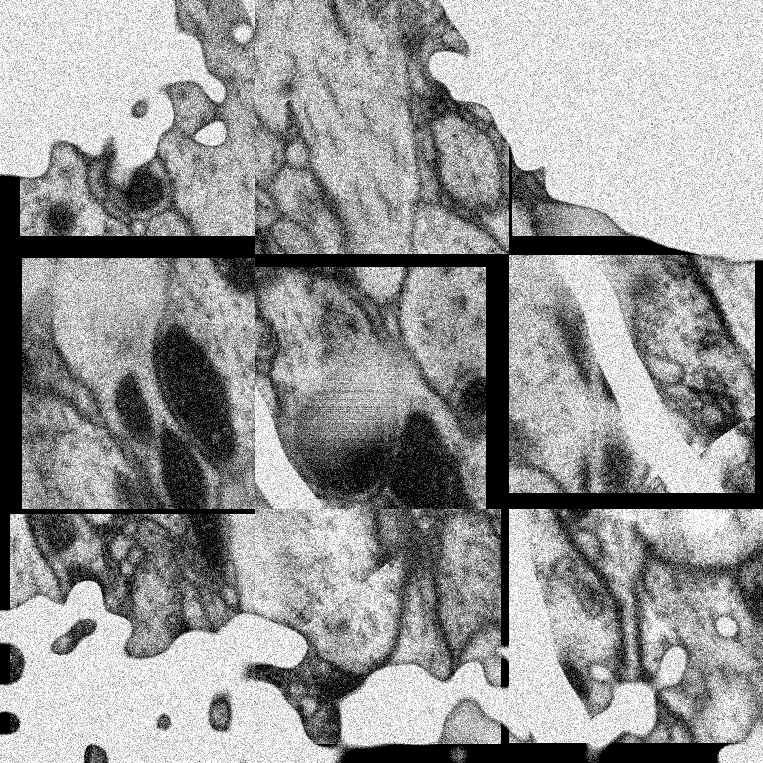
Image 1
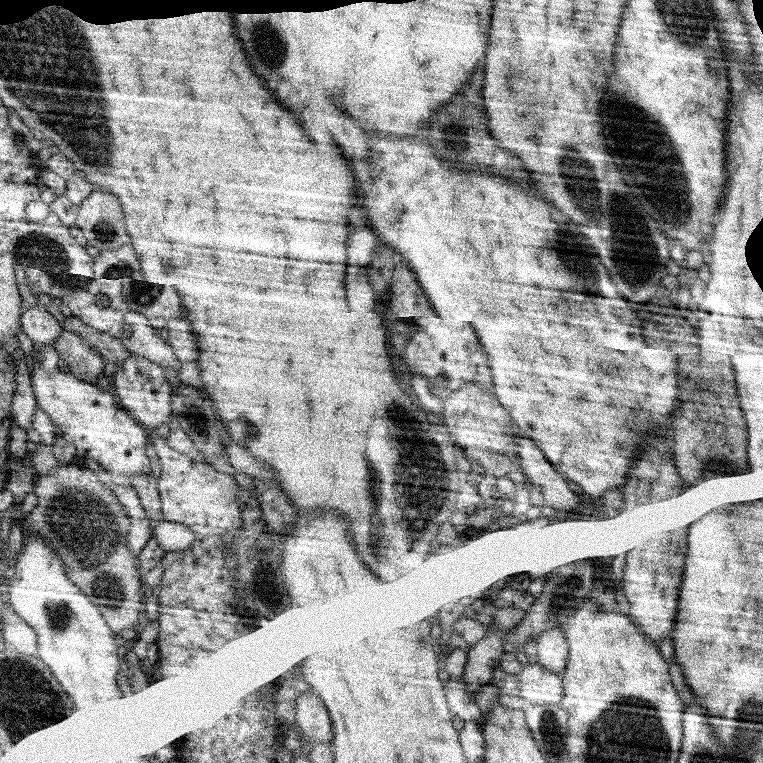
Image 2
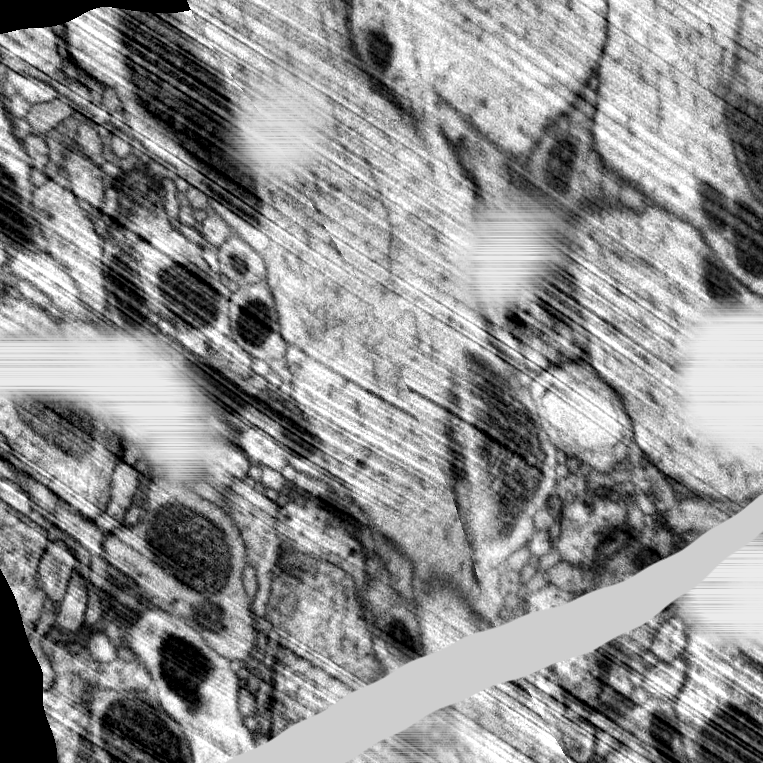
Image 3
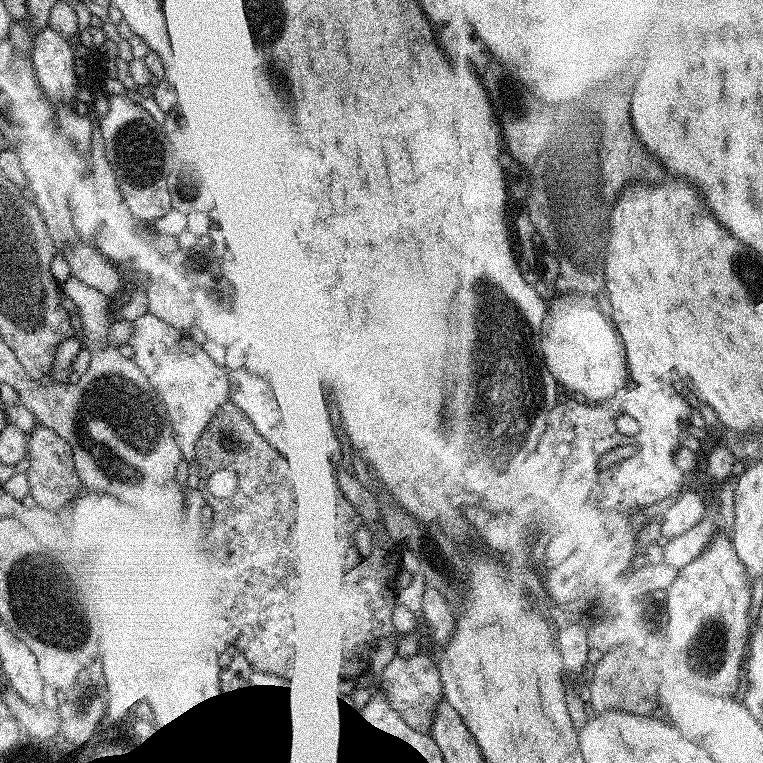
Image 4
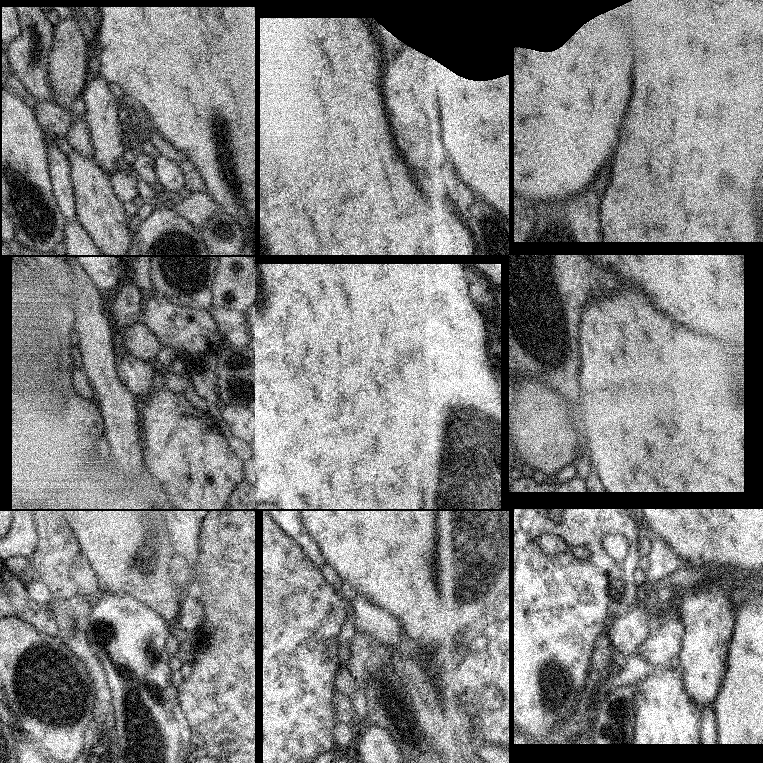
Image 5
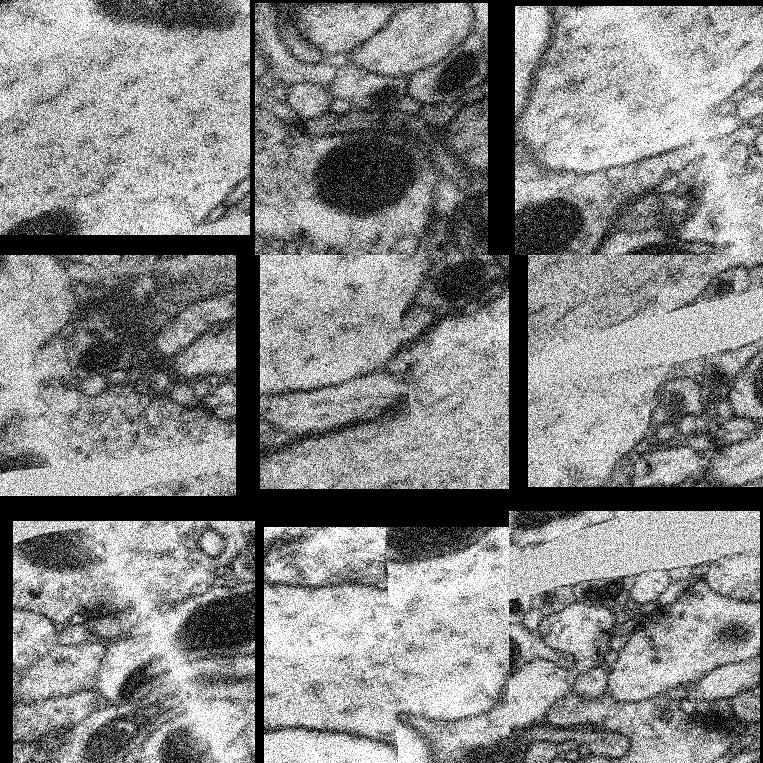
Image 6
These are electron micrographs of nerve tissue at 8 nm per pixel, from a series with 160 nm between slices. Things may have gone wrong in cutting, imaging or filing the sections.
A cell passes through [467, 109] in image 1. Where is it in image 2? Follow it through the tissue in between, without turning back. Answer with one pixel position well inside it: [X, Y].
[539, 686]

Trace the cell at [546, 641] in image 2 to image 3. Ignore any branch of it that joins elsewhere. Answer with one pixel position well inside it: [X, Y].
[673, 642]

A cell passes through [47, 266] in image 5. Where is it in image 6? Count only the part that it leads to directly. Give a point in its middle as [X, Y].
[539, 754]

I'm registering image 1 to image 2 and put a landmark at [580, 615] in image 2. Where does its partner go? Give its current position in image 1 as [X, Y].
[302, 306]

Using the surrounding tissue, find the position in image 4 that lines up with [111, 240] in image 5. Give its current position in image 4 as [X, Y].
[85, 136]

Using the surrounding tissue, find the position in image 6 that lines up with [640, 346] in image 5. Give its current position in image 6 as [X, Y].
[545, 118]

